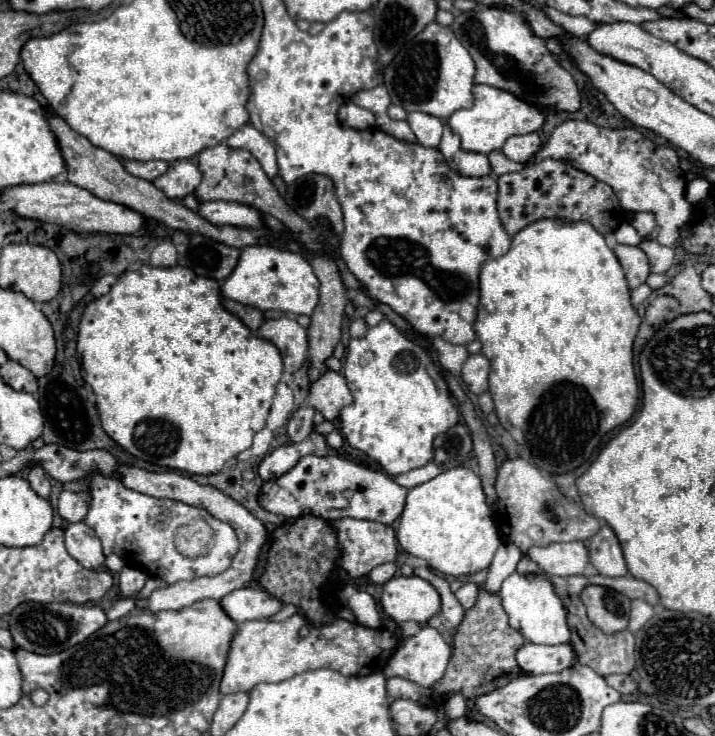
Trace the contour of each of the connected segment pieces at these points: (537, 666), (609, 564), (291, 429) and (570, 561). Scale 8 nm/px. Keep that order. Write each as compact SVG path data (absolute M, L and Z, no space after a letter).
M524 644L516 660L526 674L548 674L548 672L562 672L576 662L576 654L572 644L556 644L556 646L538 646L538 644Z
M602 524L598 534L590 538L590 562L602 576L626 576L628 574L618 538L612 532L612 528L606 524Z
M300 406L294 412L294 416L288 422L288 436L290 436L292 442L298 444L298 442L302 442L304 438L310 436L312 424L314 424L312 418L314 418L314 408L310 408L310 406Z
M556 542L548 546L534 546L526 552L542 572L548 576L582 574L588 564L588 550L582 542Z

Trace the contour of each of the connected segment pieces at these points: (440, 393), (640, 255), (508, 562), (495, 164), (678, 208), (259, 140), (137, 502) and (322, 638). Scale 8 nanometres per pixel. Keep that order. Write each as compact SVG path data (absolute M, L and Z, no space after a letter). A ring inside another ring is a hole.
M388 318L370 326L366 336L350 338L344 378L354 402L340 412L340 432L352 448L370 456L390 476L428 464L434 438L460 420L448 384L430 354L406 338Z
M618 244L614 248L614 252L616 252L616 256L618 256L618 260L620 260L622 268L624 268L628 286L634 290L640 284L644 284L648 274L650 274L650 266L648 266L648 256L642 252L642 248Z
M504 542L498 550L496 550L496 556L488 568L488 578L486 578L486 584L484 588L488 592L498 592L502 582L516 570L516 564L518 560L522 558L522 552L510 544L510 542Z
M490 152L488 158L490 158L490 164L492 164L492 172L496 176L502 176L502 174L508 174L508 172L518 172L518 170L524 168L522 164L508 160L502 152Z
M566 120L552 132L548 144L538 152L536 162L544 160L544 158L570 162L574 168L594 176L596 180L606 182L614 190L614 194L618 196L618 200L626 212L654 212L658 226L662 230L662 242L660 242L662 246L674 246L680 240L678 236L682 236L682 228L692 218L692 204L686 200L686 180L684 180L684 172L680 174L676 150L672 146L654 144L652 140L644 138L634 128L610 130L610 128L600 128L586 120Z
M250 122L244 124L240 130L236 130L228 140L226 140L228 146L232 148L242 148L242 150L248 150L264 168L264 172L274 178L278 174L278 164L276 164L276 150L274 150L274 144L264 136L260 134Z
M94 472L88 482L90 492L90 506L88 514L84 516L84 524L88 524L96 536L102 542L104 554L118 554L126 564L138 564L142 566L150 576L162 578L166 584L174 584L180 580L194 580L200 576L216 576L224 572L232 558L238 552L238 536L232 530L230 524L216 520L210 516L204 508L188 506L178 500L164 500L164 498L152 498L134 490L128 490L120 480L102 476L100 472ZM204 518L210 522L214 530L214 546L204 558L186 558L182 556L174 546L176 530L182 524L188 524L190 520Z
M294 614L284 622L254 620L238 624L232 640L224 678L220 684L222 694L250 692L260 682L282 682L306 670L330 668L344 676L366 676L384 670L390 656L400 646L400 640L388 628L366 628L348 620L332 620L330 624L314 626L302 614ZM302 626L310 626L308 636L300 636Z

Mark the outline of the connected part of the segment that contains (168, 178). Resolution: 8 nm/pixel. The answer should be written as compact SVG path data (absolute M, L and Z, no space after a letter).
M176 160L168 166L166 174L162 174L162 176L158 176L158 180L154 180L154 186L160 188L168 198L182 200L184 196L188 196L196 190L200 180L202 180L202 174L194 162Z

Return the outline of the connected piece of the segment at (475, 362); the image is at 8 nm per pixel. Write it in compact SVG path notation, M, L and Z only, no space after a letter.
M474 354L466 360L462 368L462 382L468 386L472 394L482 394L488 390L488 374L490 374L490 362L482 354Z

